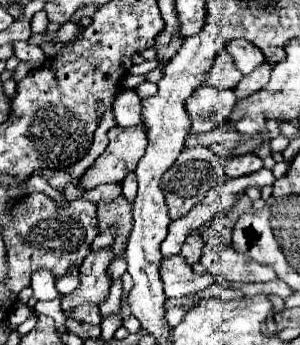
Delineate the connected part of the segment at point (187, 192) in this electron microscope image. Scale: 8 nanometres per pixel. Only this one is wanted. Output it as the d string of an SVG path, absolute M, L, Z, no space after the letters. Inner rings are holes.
M186 147L176 159L176 165L172 165L172 169L168 169L162 179L170 219L174 221L184 217L196 203L200 203L208 195L210 189L224 181L224 161L216 157L208 147Z

